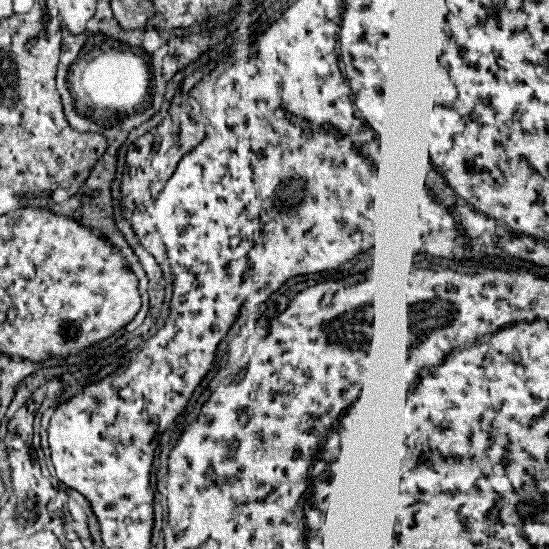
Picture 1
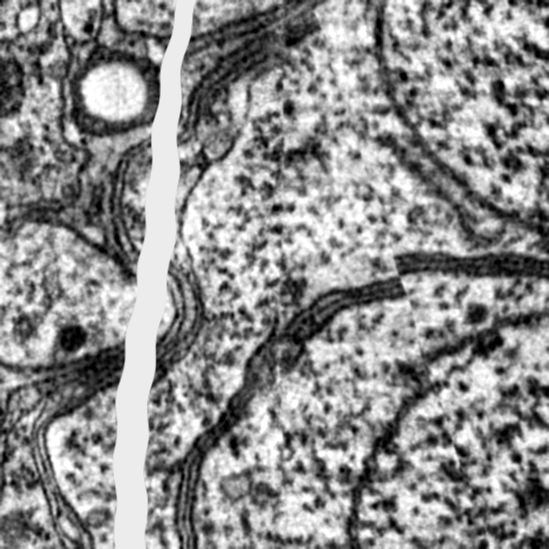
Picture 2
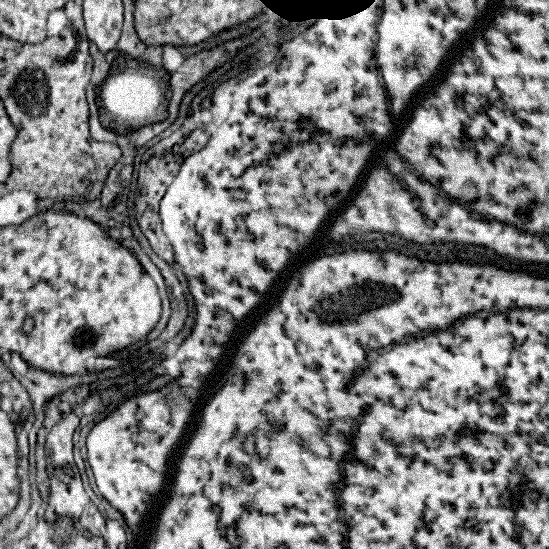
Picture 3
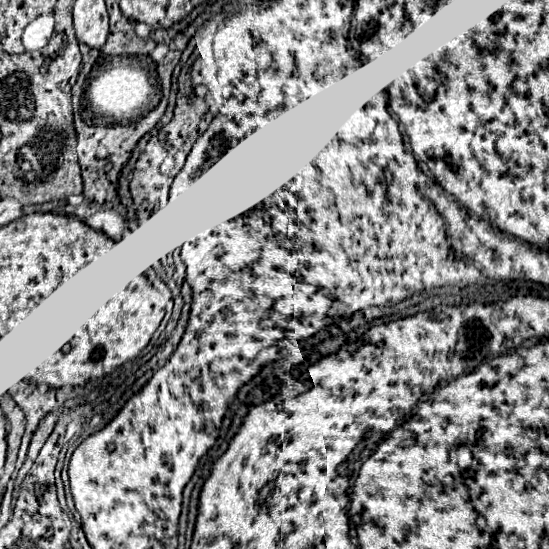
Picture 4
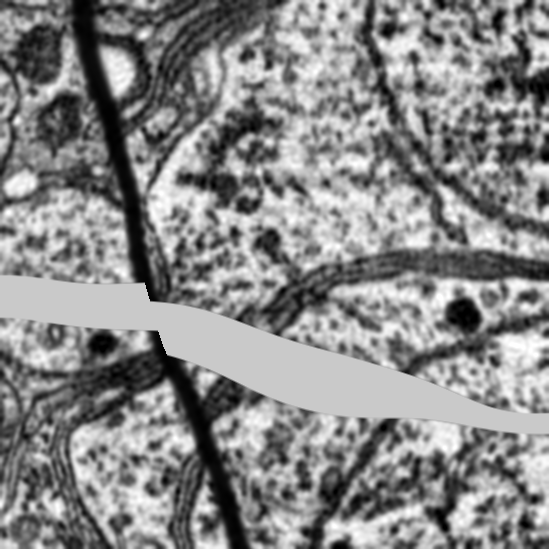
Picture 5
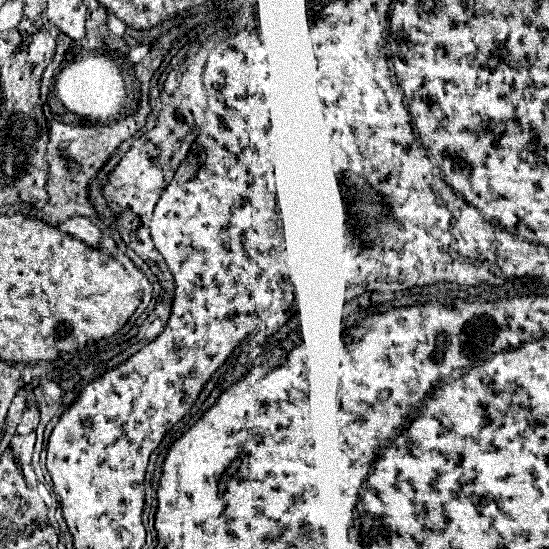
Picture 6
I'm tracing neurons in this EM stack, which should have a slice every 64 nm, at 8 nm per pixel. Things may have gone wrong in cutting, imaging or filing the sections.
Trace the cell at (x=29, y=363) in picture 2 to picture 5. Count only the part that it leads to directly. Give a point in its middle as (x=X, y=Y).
(x=121, y=267)

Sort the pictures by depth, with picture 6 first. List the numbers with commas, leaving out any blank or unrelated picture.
6, 4, 5, 2, 3, 1

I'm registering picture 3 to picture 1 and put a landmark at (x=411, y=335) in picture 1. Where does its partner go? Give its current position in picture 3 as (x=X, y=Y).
(x=357, y=313)

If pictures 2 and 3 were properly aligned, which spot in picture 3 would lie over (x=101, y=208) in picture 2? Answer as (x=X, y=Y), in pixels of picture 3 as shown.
(x=117, y=201)

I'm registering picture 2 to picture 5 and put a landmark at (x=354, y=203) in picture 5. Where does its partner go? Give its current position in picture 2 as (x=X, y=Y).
(x=372, y=234)

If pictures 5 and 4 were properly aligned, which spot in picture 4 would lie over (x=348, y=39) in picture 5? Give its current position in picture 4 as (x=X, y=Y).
(x=333, y=42)

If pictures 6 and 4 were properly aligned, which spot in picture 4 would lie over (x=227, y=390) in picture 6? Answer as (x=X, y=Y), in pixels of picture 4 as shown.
(x=254, y=414)

